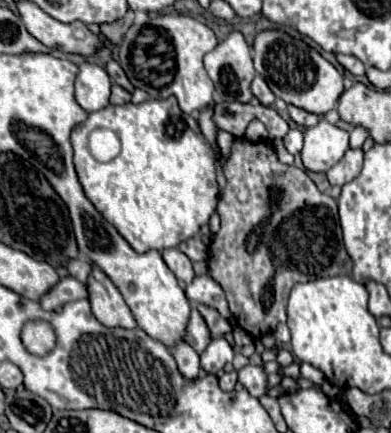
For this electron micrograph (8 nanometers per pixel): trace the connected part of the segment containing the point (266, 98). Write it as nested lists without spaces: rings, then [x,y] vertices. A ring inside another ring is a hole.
[[[255,75],[253,83],[251,83],[251,93],[259,99],[259,103],[271,107],[275,103],[275,95],[271,93],[271,89],[267,87],[267,83],[261,79],[261,75]]]

